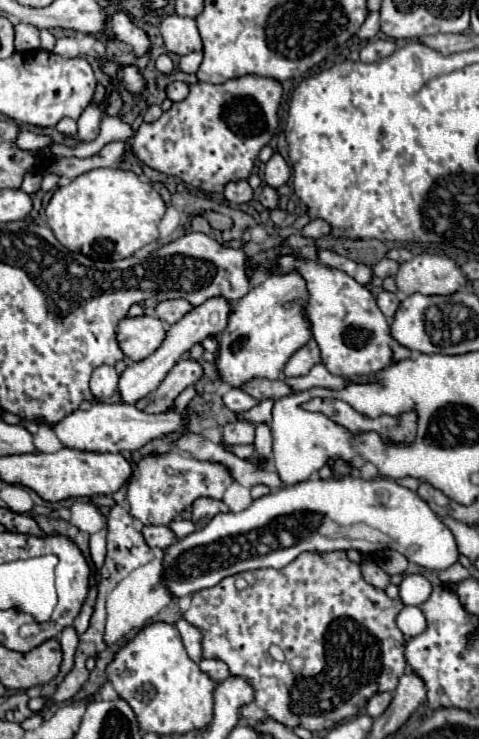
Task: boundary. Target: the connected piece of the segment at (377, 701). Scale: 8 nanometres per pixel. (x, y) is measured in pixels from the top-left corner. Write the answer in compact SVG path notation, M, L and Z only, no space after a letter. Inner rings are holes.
M378 692L370 698L370 702L366 704L366 712L372 716L372 718L378 718L390 704L392 700L392 694L390 692Z

